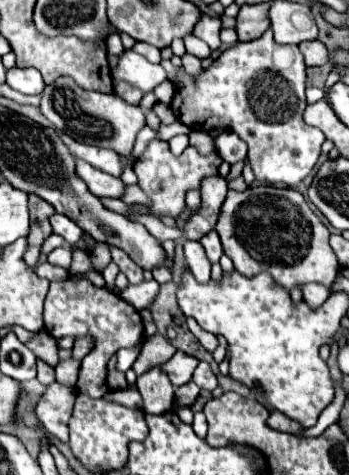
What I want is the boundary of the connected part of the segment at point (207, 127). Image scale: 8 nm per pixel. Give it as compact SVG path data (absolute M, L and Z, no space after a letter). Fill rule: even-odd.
M268 29L262 37L246 43L234 43L230 49L222 51L222 55L210 63L210 67L202 69L198 75L188 75L184 67L176 67L174 97L172 111L178 121L196 131L214 131L214 129L230 129L248 145L248 163L262 183L284 183L288 187L296 187L316 165L320 157L320 147L324 143L324 133L316 127L304 123L304 85L306 85L306 65L298 45L278 45L272 39L272 31Z

